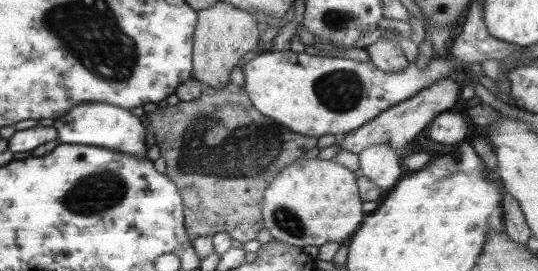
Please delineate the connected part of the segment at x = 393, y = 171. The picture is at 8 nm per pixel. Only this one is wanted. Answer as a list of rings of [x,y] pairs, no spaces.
[[[385,143],[367,147],[358,157],[360,173],[384,191],[392,190],[405,171],[396,150],[390,149]]]

